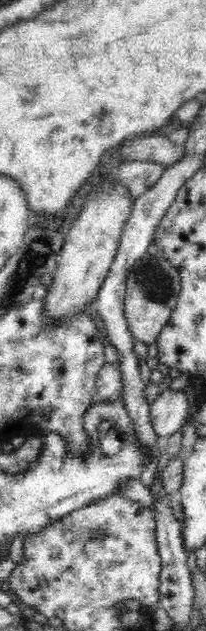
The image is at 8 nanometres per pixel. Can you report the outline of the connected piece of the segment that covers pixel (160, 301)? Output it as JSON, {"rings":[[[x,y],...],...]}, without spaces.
{"rings":[[[147,252],[129,269],[126,286],[123,304],[125,304],[125,318],[129,322],[129,330],[136,341],[147,345],[153,344],[175,309],[182,287],[179,270],[159,253],[151,255]]]}

